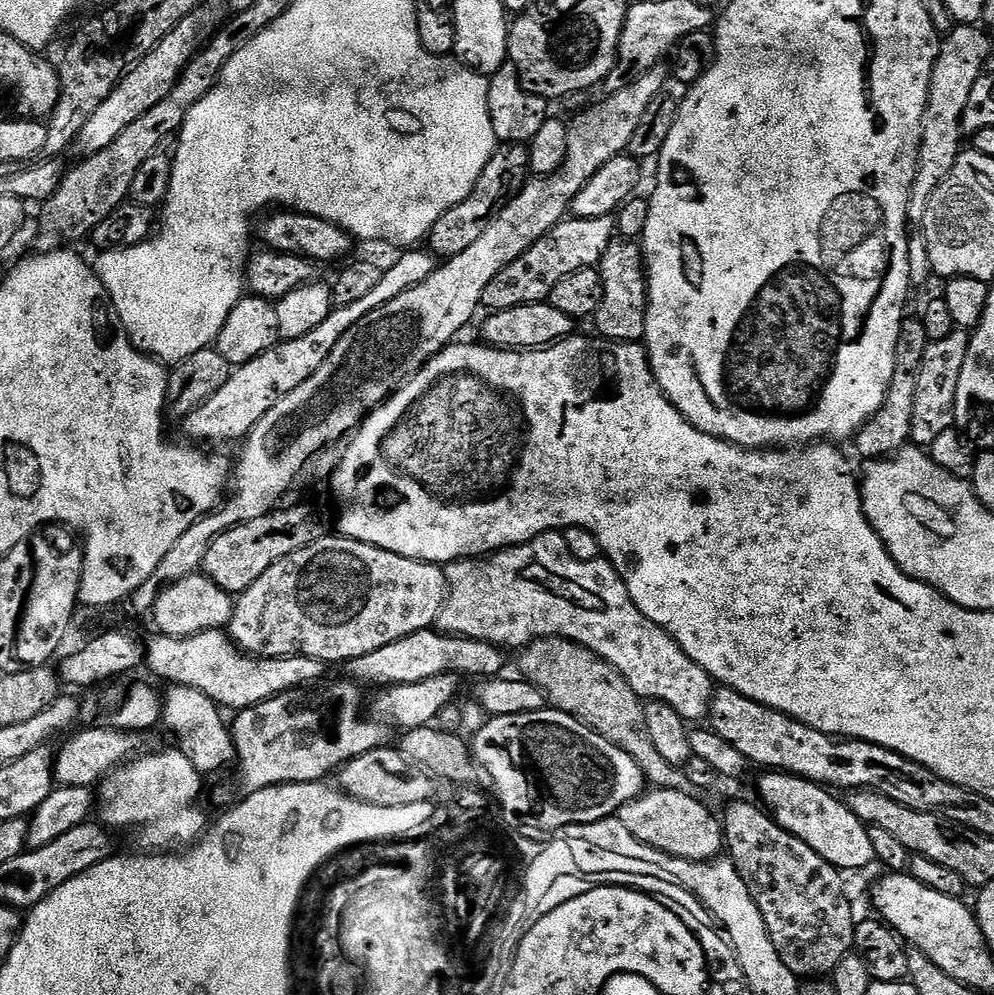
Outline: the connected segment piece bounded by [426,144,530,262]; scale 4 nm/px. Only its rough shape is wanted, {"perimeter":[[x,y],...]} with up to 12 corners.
{"perimeter":[[500,144],[474,190],[428,231],[447,262],[470,250],[530,179],[527,144]]}

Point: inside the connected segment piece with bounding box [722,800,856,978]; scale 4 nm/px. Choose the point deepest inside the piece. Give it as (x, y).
(802, 898)

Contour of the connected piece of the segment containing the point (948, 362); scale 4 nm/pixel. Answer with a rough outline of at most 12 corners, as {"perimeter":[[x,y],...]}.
{"perimeter":[[954,330],[922,354],[913,445],[956,424],[969,339]]}

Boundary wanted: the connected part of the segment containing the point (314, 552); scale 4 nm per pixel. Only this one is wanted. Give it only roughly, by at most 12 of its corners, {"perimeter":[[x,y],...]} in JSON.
{"perimeter":[[339,534],[274,562],[226,631],[328,666],[432,628],[441,565]]}

